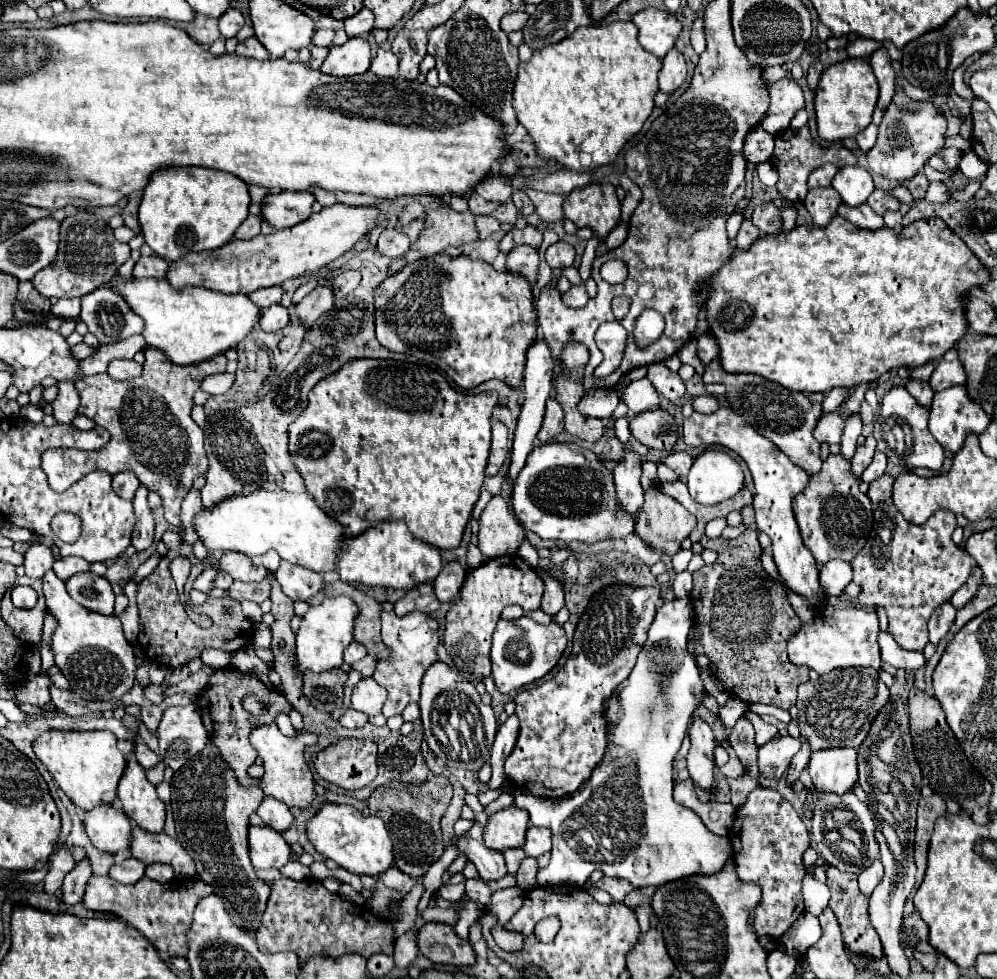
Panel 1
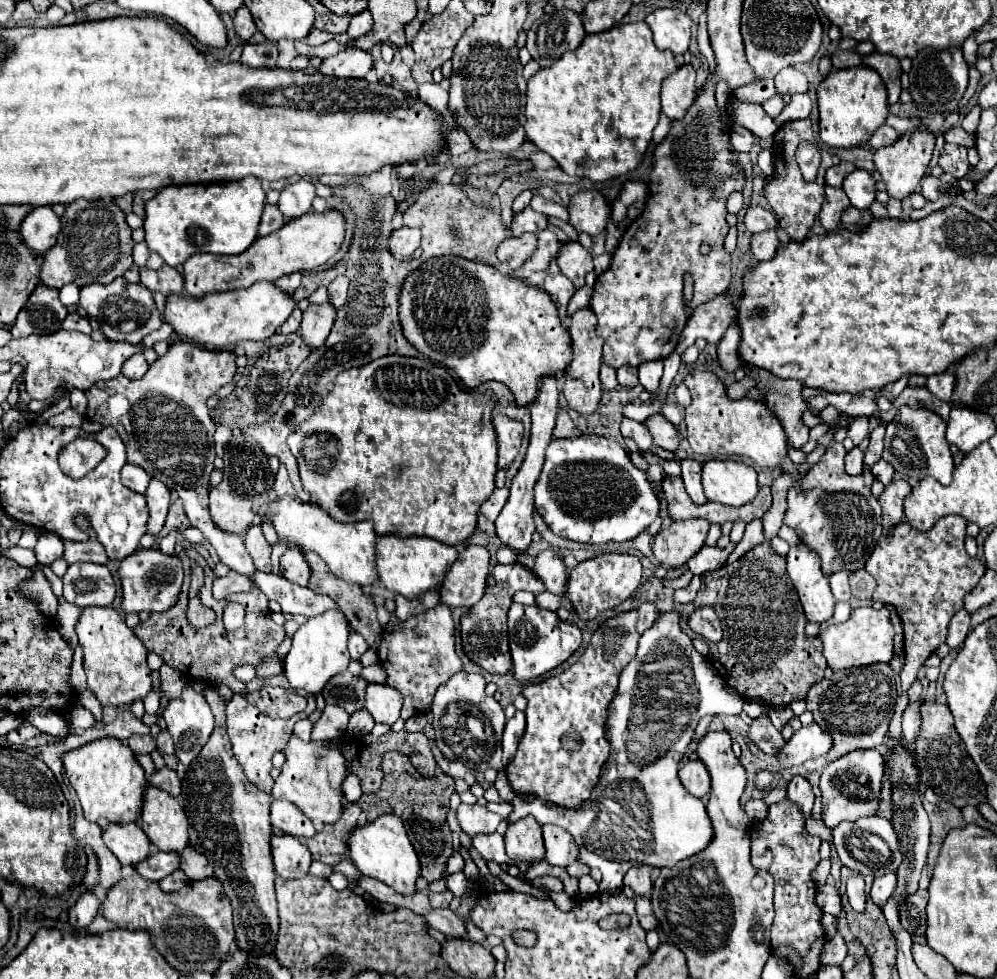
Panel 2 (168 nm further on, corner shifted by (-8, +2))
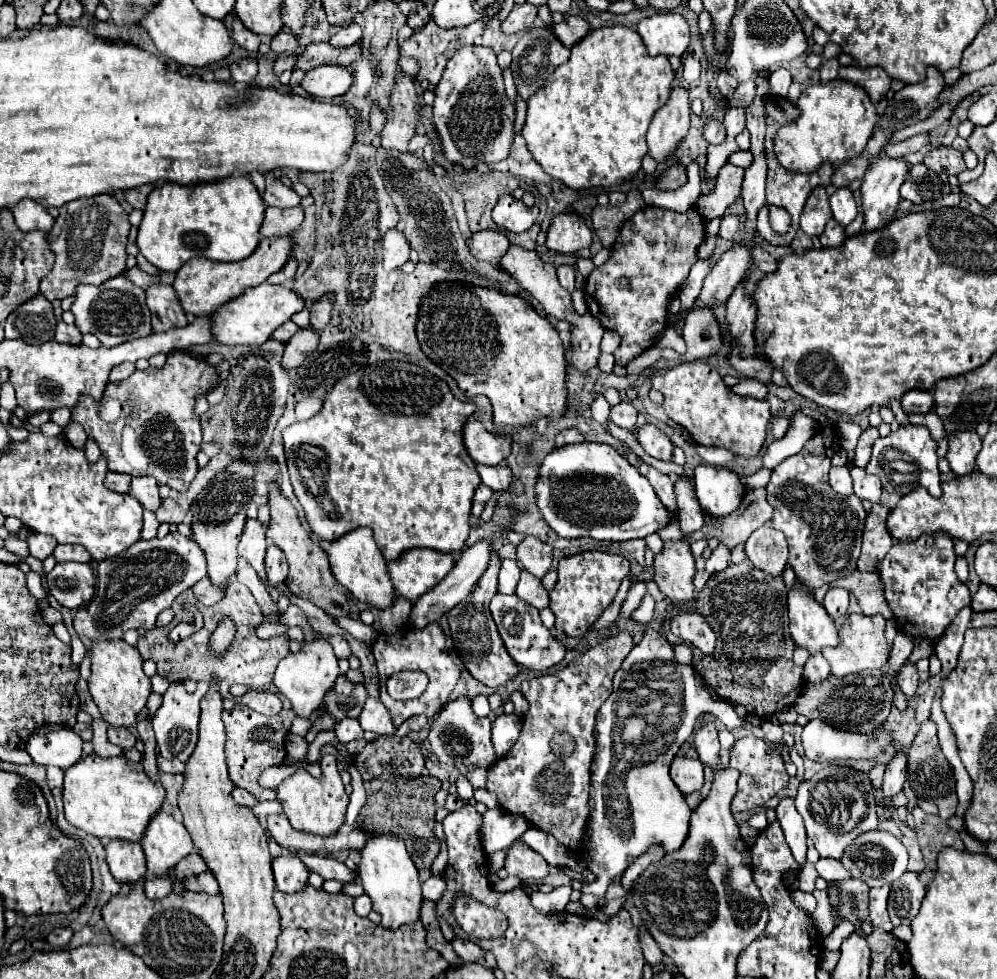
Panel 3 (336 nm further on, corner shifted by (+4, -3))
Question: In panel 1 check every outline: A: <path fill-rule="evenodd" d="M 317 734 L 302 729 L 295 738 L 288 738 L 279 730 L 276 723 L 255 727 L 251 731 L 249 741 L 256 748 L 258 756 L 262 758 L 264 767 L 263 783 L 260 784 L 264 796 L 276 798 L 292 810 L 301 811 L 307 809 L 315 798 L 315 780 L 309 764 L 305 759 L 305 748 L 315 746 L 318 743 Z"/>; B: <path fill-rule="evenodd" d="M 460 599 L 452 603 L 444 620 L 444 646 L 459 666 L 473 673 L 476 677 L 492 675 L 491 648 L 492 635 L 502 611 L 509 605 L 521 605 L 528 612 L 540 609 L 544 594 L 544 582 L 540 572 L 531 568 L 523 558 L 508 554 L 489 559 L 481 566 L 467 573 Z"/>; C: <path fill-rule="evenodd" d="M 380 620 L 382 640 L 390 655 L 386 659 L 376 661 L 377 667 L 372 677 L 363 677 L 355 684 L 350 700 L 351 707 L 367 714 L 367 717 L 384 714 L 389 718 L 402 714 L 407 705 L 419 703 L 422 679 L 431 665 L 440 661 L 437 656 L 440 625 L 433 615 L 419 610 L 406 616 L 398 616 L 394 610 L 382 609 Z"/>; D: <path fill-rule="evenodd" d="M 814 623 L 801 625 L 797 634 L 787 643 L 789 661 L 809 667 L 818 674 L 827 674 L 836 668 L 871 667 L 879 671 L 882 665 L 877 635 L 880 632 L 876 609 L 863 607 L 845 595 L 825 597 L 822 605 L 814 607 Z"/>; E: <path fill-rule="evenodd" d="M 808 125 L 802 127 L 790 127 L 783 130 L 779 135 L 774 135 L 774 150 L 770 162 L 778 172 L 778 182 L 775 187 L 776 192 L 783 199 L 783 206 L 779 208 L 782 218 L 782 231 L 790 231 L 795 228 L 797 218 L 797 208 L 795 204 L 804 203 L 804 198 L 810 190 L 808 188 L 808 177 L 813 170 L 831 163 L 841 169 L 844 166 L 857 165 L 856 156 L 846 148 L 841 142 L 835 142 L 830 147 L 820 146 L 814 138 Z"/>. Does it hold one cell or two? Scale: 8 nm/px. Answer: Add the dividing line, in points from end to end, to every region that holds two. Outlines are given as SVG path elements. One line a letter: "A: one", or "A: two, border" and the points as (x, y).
A: one
B: one
C: two, border (371, 677), (387, 692), (386, 699), (381, 708), (382, 713)
D: one
E: one

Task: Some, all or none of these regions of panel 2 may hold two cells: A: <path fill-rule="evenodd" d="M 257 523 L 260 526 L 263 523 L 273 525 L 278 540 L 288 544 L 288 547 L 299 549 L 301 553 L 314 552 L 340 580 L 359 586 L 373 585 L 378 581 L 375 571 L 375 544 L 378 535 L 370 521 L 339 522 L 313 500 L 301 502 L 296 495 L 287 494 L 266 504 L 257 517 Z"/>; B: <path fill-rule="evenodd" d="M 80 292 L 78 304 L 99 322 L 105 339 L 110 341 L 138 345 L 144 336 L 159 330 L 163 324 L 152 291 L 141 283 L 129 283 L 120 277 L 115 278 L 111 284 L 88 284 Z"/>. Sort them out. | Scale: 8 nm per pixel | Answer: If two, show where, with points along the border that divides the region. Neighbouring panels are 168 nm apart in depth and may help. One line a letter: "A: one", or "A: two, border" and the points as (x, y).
A: one
B: one

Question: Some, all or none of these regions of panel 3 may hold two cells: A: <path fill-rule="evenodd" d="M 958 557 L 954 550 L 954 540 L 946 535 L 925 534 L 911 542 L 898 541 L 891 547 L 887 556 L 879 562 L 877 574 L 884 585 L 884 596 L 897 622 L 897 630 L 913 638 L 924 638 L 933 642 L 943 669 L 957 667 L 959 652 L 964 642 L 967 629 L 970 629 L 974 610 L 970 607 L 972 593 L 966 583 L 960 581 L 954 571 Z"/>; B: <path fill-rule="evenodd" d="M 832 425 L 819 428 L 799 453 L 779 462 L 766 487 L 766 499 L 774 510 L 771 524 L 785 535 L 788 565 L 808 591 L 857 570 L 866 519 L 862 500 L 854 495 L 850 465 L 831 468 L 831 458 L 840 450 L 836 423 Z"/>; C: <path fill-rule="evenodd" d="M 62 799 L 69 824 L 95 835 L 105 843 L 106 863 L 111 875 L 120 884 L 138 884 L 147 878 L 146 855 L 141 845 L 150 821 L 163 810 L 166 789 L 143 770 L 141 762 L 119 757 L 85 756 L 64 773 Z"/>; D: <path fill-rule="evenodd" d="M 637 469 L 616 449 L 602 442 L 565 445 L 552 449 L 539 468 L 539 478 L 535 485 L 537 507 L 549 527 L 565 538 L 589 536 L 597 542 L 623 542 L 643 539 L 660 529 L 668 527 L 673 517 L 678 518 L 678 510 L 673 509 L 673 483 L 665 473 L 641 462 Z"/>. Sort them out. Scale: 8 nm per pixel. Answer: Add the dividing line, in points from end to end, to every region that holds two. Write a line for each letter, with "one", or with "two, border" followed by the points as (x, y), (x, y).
A: two, border (969, 606), (966, 605), (933, 642)
B: two, border (831, 468), (828, 472), (828, 484), (838, 493), (853, 495)
C: two, border (105, 843), (112, 839), (124, 839), (138, 843)
D: two, border (637, 470), (649, 481), (656, 496), (668, 509)

